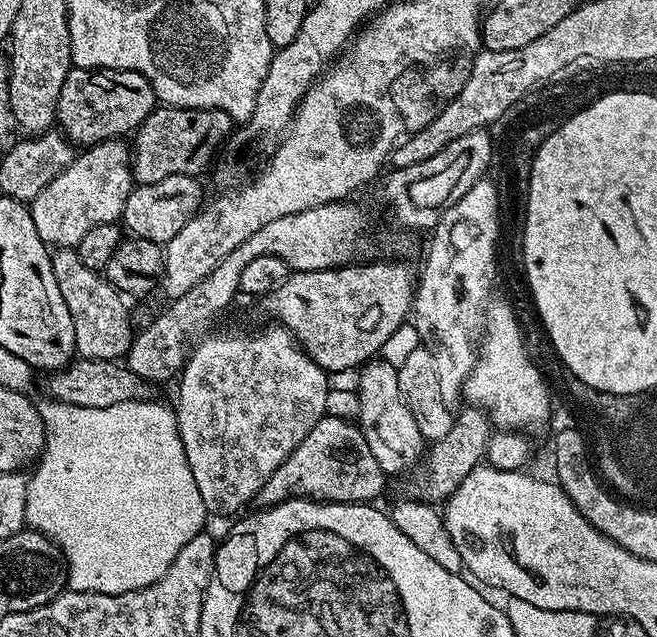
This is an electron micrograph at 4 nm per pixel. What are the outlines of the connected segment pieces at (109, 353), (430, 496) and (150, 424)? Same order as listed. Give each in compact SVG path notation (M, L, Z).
M62 246L51 255L52 271L74 321L76 354L84 360L117 361L125 357L132 345L134 327L123 295L103 275L86 267L75 249Z
M461 407L455 413L450 426L450 434L446 434L446 438L441 440L431 441L426 452L428 468L421 467L407 477L407 479L409 478L407 495L425 502L443 502L447 500L452 495L452 491L460 485L462 478L466 478L466 474L470 474L470 470L477 468L484 460L484 451L493 431L494 428L488 415L481 408Z
M44 398L44 401L42 401L42 402L41 402L41 401L39 401L39 404L38 404L38 407L39 407L39 410L40 410L40 417L41 417L41 418L42 418L42 422L43 422L43 423L44 423L44 434L45 434L45 437L44 437L44 450L43 450L43 452L41 452L41 453L40 453L40 455L39 455L39 457L38 457L38 463L37 463L37 464L36 464L36 465L35 465L35 468L36 468L36 467L37 467L37 468L36 468L36 473L34 473L34 474L33 474L33 476L31 476L31 475L29 475L29 476L28 476L28 477L27 477L27 481L28 481L28 485L27 485L27 486L26 486L26 514L25 514L25 515L24 515L24 522L25 522L25 525L27 525L27 527L28 527L28 528L29 528L29 529L31 529L31 531L33 531L33 532L40 532L40 533L42 533L42 534L43 534L43 535L44 535L44 536L49 536L49 537L50 537L50 539L51 539L51 540L52 540L52 541L53 541L53 542L54 542L54 543L55 543L55 544L56 544L56 545L57 545L57 546L59 546L59 548L60 548L60 551L61 551L61 552L63 552L63 554L64 554L64 562L65 562L65 565L66 565L66 584L67 584L67 587L68 587L68 588L69 588L69 589L71 589L71 591L73 591L73 592L101 592L101 593L102 593L102 594L126 594L126 593L127 593L127 592L133 592L133 591L134 591L134 590L138 590L138 589L139 589L139 588L148 588L148 587L150 587L150 586L151 586L151 584L156 584L156 583L158 583L158 582L159 582L159 580L160 580L160 579L162 579L162 577L164 577L164 575L165 575L165 574L166 574L166 570L167 570L167 569L168 569L168 568L169 568L169 567L170 567L170 566L171 566L171 565L172 565L172 563L173 563L173 562L174 562L174 558L178 558L178 550L182 550L182 546L186 546L186 542L190 542L190 538L194 538L194 537L195 537L195 536L196 536L196 535L197 535L197 534L198 534L198 533L199 533L199 532L202 532L202 531L205 531L205 528L206 528L206 525L204 525L204 516L205 516L205 517L206 517L206 509L205 509L205 507L204 507L204 503L203 503L203 502L202 502L202 494L198 494L198 486L194 486L194 474L190 474L190 466L189 466L189 465L188 465L188 463L187 463L187 462L186 462L186 454L185 454L185 453L184 453L184 447L183 447L183 446L182 446L182 438L181 438L181 437L180 437L180 435L179 435L179 434L178 434L178 426L177 426L177 425L176 425L176 414L175 414L175 411L173 411L173 409L172 409L172 408L171 408L171 407L169 407L169 405L168 405L168 408L167 408L167 406L166 406L166 405L164 405L164 404L159 404L159 402L158 402L158 400L159 400L159 399L156 399L156 398L153 398L153 399L151 399L151 400L131 400L131 401L130 401L130 402L118 402L118 406L102 406L102 407L101 407L101 408L87 408L87 407L86 407L86 406L74 406L74 405L73 405L73 404L64 404L64 403L62 403L62 401L60 401L60 400L53 400L53 399L51 399L51 398Z

